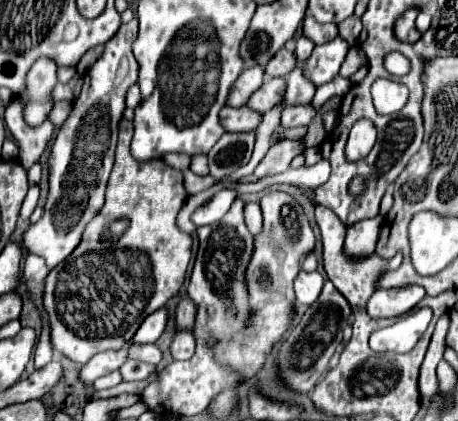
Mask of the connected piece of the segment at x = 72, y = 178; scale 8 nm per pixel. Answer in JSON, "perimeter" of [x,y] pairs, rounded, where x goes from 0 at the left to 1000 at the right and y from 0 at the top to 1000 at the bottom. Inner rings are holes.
{"perimeter":[[[293,40],[236,93],[223,131],[179,183],[179,216],[162,240],[153,278],[127,306],[109,354],[100,506],[52,553],[52,587],[66,601],[96,610],[105,639],[118,639],[170,587],[183,539],[227,487],[227,449],[249,392],[258,292],[275,259],[275,216],[301,192],[301,150],[288,131],[288,93],[297,93],[297,74],[301,45]],[[266,140],[279,145],[279,178],[253,197],[253,169]]]}

